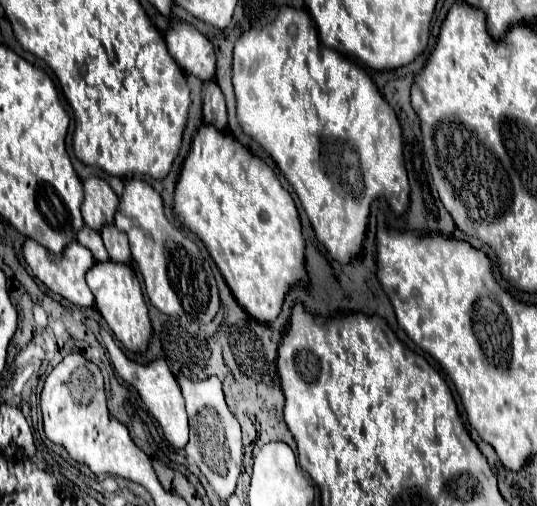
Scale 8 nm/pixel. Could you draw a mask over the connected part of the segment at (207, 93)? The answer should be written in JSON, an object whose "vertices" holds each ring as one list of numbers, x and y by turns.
{"vertices":[[213,79,203,85,203,117,205,123,213,123,221,131,227,127,225,97]]}

